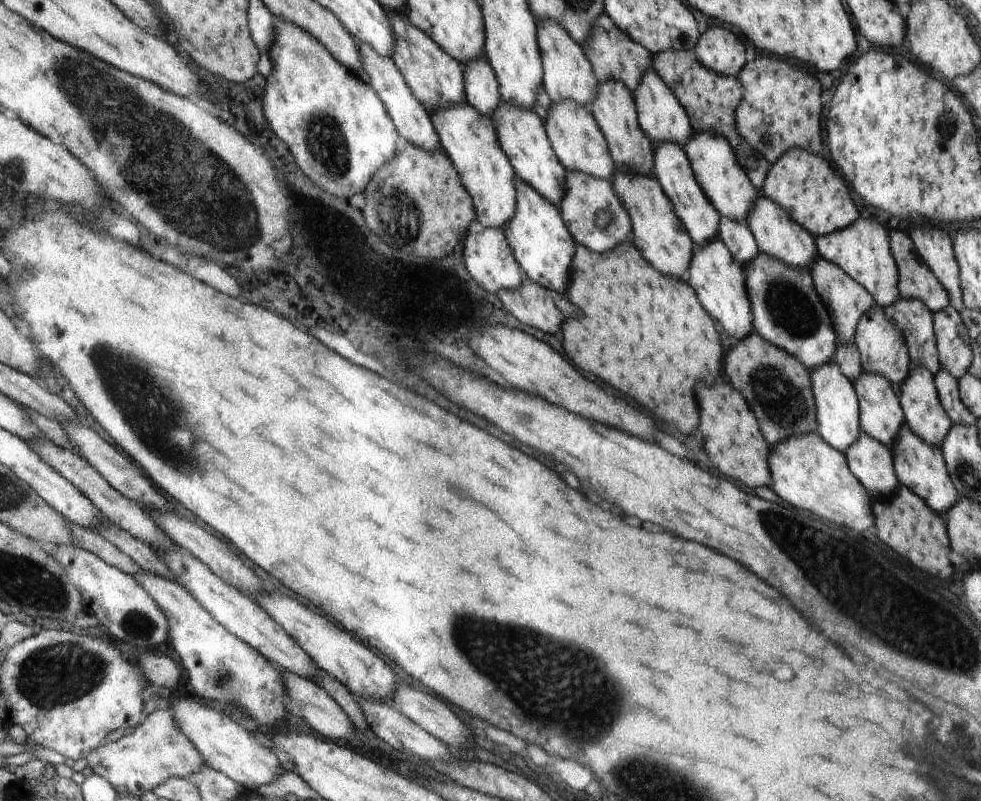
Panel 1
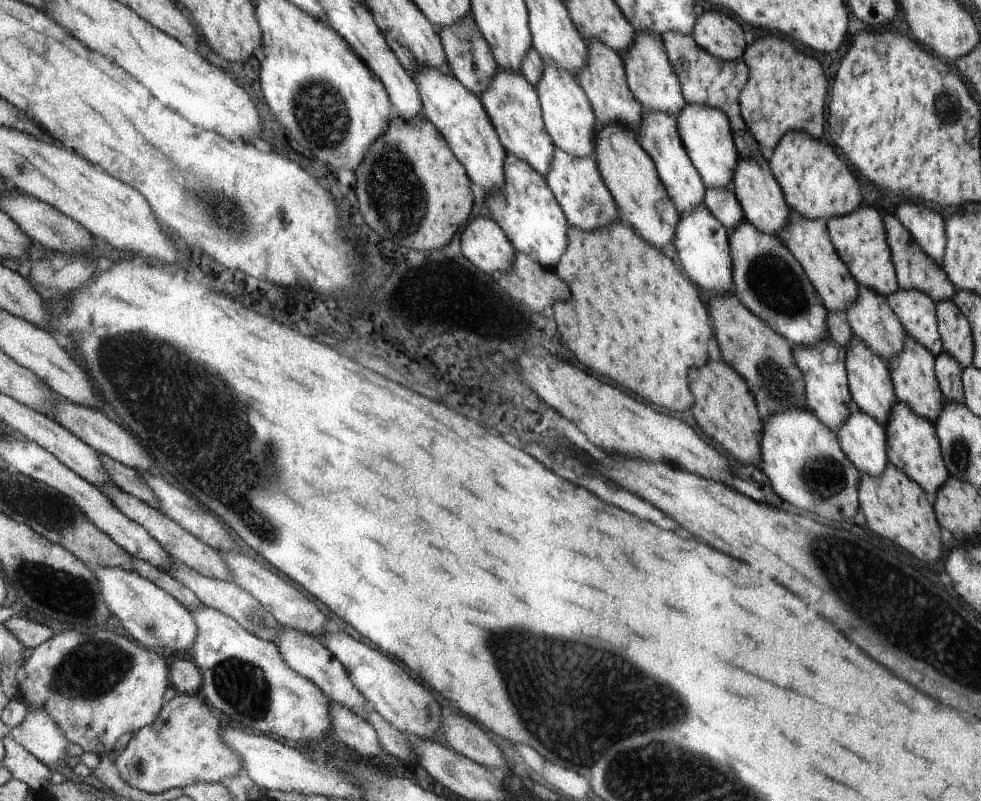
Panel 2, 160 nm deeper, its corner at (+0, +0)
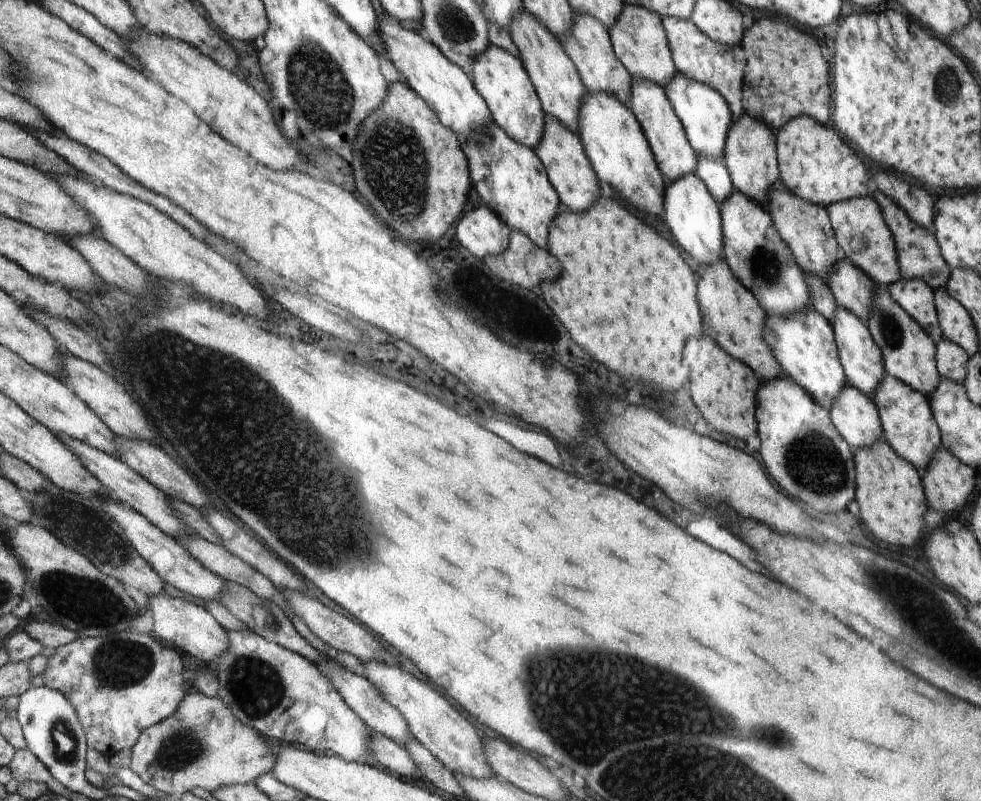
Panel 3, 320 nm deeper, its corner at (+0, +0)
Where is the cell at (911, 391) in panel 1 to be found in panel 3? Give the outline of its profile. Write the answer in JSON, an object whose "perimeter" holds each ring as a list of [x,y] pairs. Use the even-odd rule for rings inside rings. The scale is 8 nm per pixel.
{"perimeter":[[[876,284],[875,295],[871,302],[873,305],[865,325],[881,350],[885,372],[924,396],[930,396],[941,379],[935,363],[936,342],[891,297],[886,286]]]}

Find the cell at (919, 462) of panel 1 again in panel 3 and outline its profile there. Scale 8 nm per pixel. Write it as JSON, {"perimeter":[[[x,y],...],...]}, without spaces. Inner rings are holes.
{"perimeter":[[[886,373],[873,392],[872,399],[881,420],[882,438],[896,454],[910,461],[918,471],[925,470],[930,457],[933,457],[941,445],[941,432],[932,414],[928,397]]]}

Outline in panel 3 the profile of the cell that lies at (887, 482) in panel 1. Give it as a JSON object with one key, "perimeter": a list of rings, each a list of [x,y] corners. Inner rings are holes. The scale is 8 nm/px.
{"perimeter":[[[847,383],[828,411],[832,415],[834,426],[853,452],[861,449],[861,446],[873,445],[876,439],[883,436],[878,409],[872,397],[856,389],[854,385]]]}

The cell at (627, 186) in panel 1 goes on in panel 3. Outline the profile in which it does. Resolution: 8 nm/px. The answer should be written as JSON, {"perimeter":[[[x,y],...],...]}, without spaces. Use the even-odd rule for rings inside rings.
{"perimeter":[[[586,88],[582,110],[580,110],[578,135],[582,139],[585,153],[590,157],[590,162],[602,182],[609,184],[632,206],[646,210],[654,216],[664,214],[666,178],[645,137],[644,128],[629,105],[615,96],[590,93],[589,88]]]}

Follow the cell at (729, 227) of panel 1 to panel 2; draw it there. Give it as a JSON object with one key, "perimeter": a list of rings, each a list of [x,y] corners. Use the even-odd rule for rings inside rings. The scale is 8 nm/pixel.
{"perimeter":[[[706,187],[704,205],[725,226],[725,229],[733,233],[745,218],[741,203],[731,187]]]}

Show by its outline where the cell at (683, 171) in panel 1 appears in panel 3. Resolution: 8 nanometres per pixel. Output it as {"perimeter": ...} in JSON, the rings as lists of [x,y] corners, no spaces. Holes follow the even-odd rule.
{"perimeter":[[[632,79],[632,82],[632,97],[629,107],[644,128],[645,137],[656,155],[666,182],[673,183],[677,178],[690,176],[696,172],[698,154],[693,150],[693,145],[685,133],[685,125],[678,118],[673,103],[669,101],[665,90],[652,81]]]}

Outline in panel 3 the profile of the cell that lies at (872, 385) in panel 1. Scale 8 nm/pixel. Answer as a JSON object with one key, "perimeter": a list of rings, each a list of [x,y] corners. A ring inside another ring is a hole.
{"perimeter":[[[837,304],[831,323],[834,334],[836,334],[840,359],[848,384],[854,385],[856,389],[860,389],[863,393],[872,397],[878,383],[882,381],[882,377],[885,377],[886,374],[881,350],[874,342],[865,322],[861,321],[853,312],[846,310],[842,305]]]}

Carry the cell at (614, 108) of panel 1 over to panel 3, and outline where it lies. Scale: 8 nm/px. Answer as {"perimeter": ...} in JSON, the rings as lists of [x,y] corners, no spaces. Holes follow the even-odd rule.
{"perimeter":[[[574,11],[574,22],[570,33],[566,33],[561,38],[562,46],[573,59],[574,66],[577,67],[581,81],[590,93],[606,93],[615,96],[627,105],[632,97],[632,75],[626,70],[624,63],[613,50],[612,38],[607,28],[588,13],[578,13]]]}

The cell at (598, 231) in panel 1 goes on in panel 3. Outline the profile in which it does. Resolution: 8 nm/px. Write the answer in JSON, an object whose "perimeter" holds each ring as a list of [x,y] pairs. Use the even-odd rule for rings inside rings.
{"perimeter":[[[546,114],[543,137],[540,144],[535,146],[537,157],[548,169],[550,182],[560,195],[562,208],[574,212],[584,212],[598,198],[597,174],[592,170],[592,163],[588,162],[588,155],[580,139],[578,134],[563,125],[556,117]]]}

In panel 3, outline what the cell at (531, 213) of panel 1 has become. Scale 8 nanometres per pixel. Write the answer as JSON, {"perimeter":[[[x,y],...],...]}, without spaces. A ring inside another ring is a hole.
{"perimeter":[[[496,123],[492,124],[488,136],[484,141],[466,141],[463,144],[465,154],[470,159],[470,170],[472,171],[475,188],[482,200],[490,209],[495,211],[511,228],[529,235],[538,246],[542,248],[549,244],[549,230],[554,218],[560,214],[561,199],[557,189],[550,182],[548,169],[537,157],[536,151],[522,143],[516,142],[506,134],[502,127]]]}

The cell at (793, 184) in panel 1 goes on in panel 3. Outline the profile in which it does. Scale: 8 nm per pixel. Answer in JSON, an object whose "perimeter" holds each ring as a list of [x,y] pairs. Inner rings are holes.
{"perimeter":[[[802,115],[790,120],[784,127],[776,130],[777,158],[781,161],[781,184],[805,201],[826,207],[849,198],[871,194],[866,168],[862,160],[846,146],[840,136]]]}

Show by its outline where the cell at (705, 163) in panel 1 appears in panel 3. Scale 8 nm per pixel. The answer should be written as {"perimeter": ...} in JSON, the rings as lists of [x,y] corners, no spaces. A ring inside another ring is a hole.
{"perimeter":[[[677,72],[665,93],[673,103],[674,110],[685,125],[685,133],[693,145],[693,150],[702,157],[722,157],[725,152],[727,136],[733,122],[732,108],[714,87],[698,82]]]}

